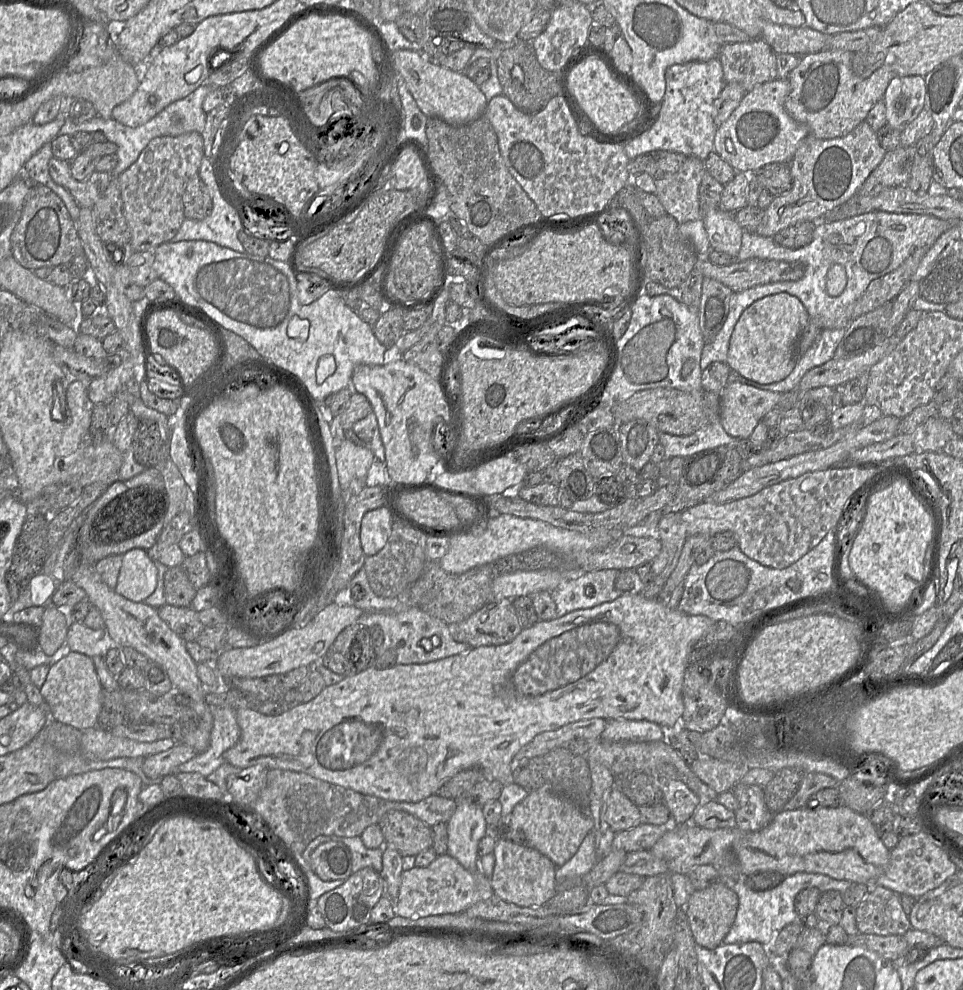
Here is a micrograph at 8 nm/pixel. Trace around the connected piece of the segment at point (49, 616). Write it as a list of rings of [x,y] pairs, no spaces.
[[[53,604],[44,608],[39,626],[38,646],[45,654],[54,654],[64,646],[67,637],[67,623],[62,610]]]

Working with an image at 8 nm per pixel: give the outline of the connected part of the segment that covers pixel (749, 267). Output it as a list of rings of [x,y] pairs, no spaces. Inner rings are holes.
[[[708,254],[698,255],[694,268],[704,277],[715,279],[729,287],[734,293],[762,284],[797,281],[805,274],[805,268],[800,264],[758,258],[718,266],[708,260]]]

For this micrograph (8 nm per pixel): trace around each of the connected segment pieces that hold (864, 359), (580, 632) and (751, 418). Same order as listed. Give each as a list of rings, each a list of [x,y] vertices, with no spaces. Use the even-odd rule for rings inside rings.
[[[894,335],[858,357],[851,359],[834,357],[825,364],[809,370],[796,390],[807,391],[824,386],[836,389],[850,380],[865,376],[875,364],[891,353],[901,340]]]
[[[639,592],[624,593],[611,602],[605,602],[592,608],[575,610],[551,621],[539,620],[533,626],[529,628],[524,628],[514,640],[506,644],[494,645],[494,646],[480,646],[472,648],[467,653],[461,653],[458,655],[446,657],[425,664],[396,664],[392,667],[385,669],[378,669],[373,666],[369,667],[364,671],[352,675],[347,675],[342,681],[334,685],[324,687],[324,689],[314,699],[306,703],[300,703],[299,705],[277,716],[269,716],[261,714],[260,712],[254,710],[253,708],[238,708],[235,711],[236,711],[237,723],[241,729],[241,735],[237,743],[223,754],[223,759],[225,762],[228,762],[229,764],[240,768],[246,768],[254,765],[263,765],[268,769],[277,768],[277,769],[291,770],[295,772],[302,772],[319,780],[339,785],[362,794],[372,795],[385,800],[396,801],[396,802],[419,802],[423,799],[426,799],[427,797],[436,794],[439,788],[443,784],[445,784],[449,779],[451,779],[461,771],[470,768],[480,768],[485,772],[486,776],[494,780],[497,780],[498,782],[501,783],[502,786],[508,785],[514,782],[512,776],[512,762],[515,755],[540,733],[555,730],[566,724],[570,724],[580,720],[587,720],[591,718],[603,718],[607,721],[647,720],[659,724],[662,728],[666,728],[666,731],[678,727],[681,724],[681,718],[684,711],[682,688],[683,688],[685,671],[690,663],[690,654],[696,647],[696,645],[698,646],[699,642],[714,628],[715,624],[716,621],[709,617],[703,615],[689,615],[680,611],[678,608],[669,608],[665,604],[663,604],[663,602],[660,601],[659,599],[647,599],[644,596],[642,596]]]
[[[740,382],[728,383],[720,394],[720,422],[725,431],[738,439],[750,439],[765,415],[780,407],[782,394]]]

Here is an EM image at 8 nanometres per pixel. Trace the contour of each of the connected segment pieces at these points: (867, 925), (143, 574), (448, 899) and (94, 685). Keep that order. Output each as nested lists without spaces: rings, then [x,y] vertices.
[[[872,885],[867,896],[856,907],[856,924],[859,933],[903,936],[912,926],[905,914],[899,894],[880,885]]]
[[[134,548],[123,555],[115,591],[133,602],[145,602],[157,586],[157,569],[148,552]]]
[[[448,853],[443,854],[443,855],[438,855],[436,859],[429,864],[426,867],[413,867],[411,869],[405,870],[401,874],[401,882],[400,882],[400,888],[398,892],[398,897],[396,899],[396,902],[394,903],[394,913],[396,916],[401,916],[403,918],[411,918],[411,919],[416,919],[416,918],[421,918],[421,917],[426,917],[426,916],[433,916],[433,915],[442,915],[442,914],[453,914],[453,913],[458,913],[466,910],[468,907],[474,905],[475,903],[488,899],[493,895],[493,890],[491,887],[491,881],[489,878],[487,878],[481,871],[480,871],[480,861],[478,859],[478,871],[475,872],[470,872],[467,869],[465,869],[456,859],[451,857]]]
[[[65,650],[63,657],[49,666],[48,674],[40,691],[48,706],[51,719],[79,730],[99,726],[102,686],[97,677],[92,658]]]

